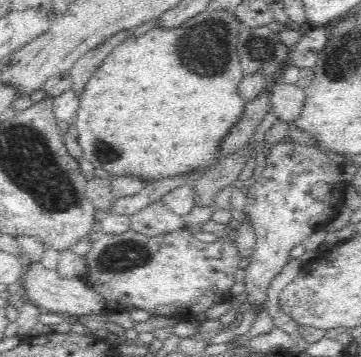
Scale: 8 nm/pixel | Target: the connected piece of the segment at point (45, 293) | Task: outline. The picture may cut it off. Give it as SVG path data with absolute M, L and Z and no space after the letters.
M33 263L24 272L24 288L29 302L39 307L43 312L54 312L70 317L71 315L103 315L106 312L101 295L93 291L83 278L63 278L56 269L47 269L41 263Z

